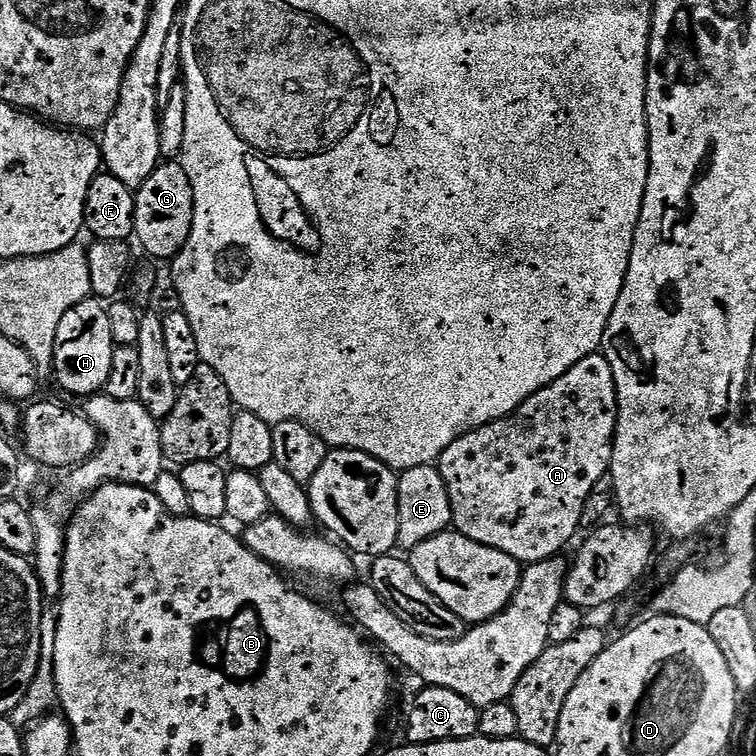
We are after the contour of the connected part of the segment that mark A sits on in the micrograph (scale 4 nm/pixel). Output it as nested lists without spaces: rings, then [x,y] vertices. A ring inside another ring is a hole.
[[[602,354],[582,358],[569,372],[562,374],[550,386],[538,390],[528,401],[512,415],[496,420],[481,428],[468,432],[462,438],[450,442],[438,461],[442,478],[446,482],[446,490],[450,494],[450,510],[455,531],[461,532],[466,538],[478,542],[482,546],[490,546],[494,550],[502,550],[502,554],[510,554],[510,558],[520,561],[521,565],[536,564],[539,560],[551,560],[565,550],[564,547],[572,540],[575,532],[581,531],[580,519],[590,492],[598,480],[610,472],[612,466],[612,443],[616,437],[616,383],[614,370],[610,370],[610,362]]]

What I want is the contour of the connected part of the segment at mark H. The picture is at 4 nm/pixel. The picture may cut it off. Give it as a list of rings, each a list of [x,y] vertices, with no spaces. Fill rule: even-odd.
[[[89,298],[78,302],[78,306],[66,310],[66,318],[62,318],[56,331],[52,372],[57,386],[79,398],[103,393],[110,378],[113,351],[110,314],[105,301]]]

